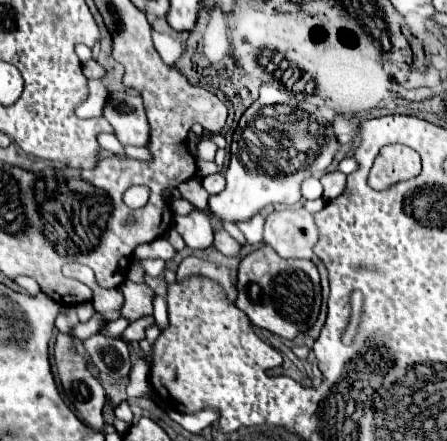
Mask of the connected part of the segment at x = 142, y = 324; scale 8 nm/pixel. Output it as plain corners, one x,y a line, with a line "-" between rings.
149,316
149,318
139,318
139,320
131,322
121,336
127,338
129,342
139,342
139,340
145,336
145,330
147,330
151,324
155,324
153,316

